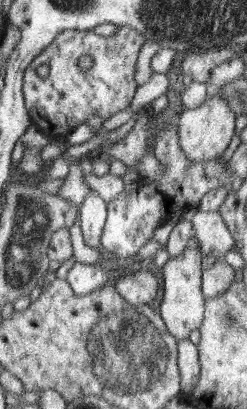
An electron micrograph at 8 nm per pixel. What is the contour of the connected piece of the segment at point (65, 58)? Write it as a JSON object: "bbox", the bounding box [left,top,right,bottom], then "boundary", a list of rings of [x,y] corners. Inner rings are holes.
{"bbox":[22,27,145,141],"boundary":[[[119,27],[109,38],[80,30],[62,31],[24,71],[22,94],[32,124],[50,140],[62,141],[88,117],[100,116],[106,120],[126,109],[138,88],[134,72],[145,42],[140,32],[126,27]],[[82,56],[92,58],[93,66],[88,72],[78,67]],[[42,65],[49,66],[46,78],[37,74],[37,68]]]}

